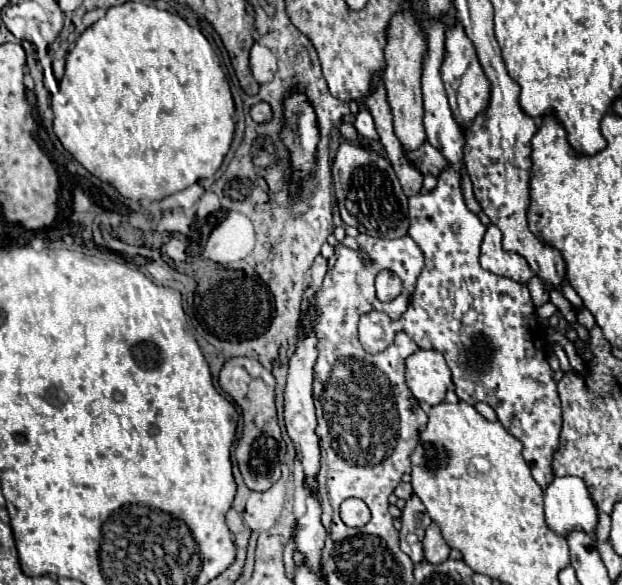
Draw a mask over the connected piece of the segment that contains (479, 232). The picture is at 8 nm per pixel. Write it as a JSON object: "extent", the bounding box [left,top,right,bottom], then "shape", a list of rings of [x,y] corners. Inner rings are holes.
{"extent":[397,19,561,489],"shape":[[[447,19],[423,21],[429,51],[423,61],[421,83],[427,141],[447,157],[451,167],[439,175],[437,187],[433,191],[409,197],[409,237],[421,247],[425,255],[425,267],[417,277],[413,301],[409,303],[405,315],[397,321],[397,327],[419,347],[435,347],[443,353],[453,373],[455,393],[461,401],[469,405],[481,401],[495,409],[501,425],[523,443],[523,457],[533,473],[533,479],[541,489],[545,489],[555,479],[551,461],[559,445],[561,431],[561,401],[557,395],[557,381],[553,377],[555,371],[547,363],[545,341],[539,331],[529,289],[523,283],[493,275],[479,265],[479,245],[485,235],[485,225],[467,209],[461,193],[459,169],[463,161],[465,139],[457,121],[453,119],[439,75],[445,55],[445,27]],[[457,291],[465,291],[467,301],[463,299],[461,303],[457,299]]]}

